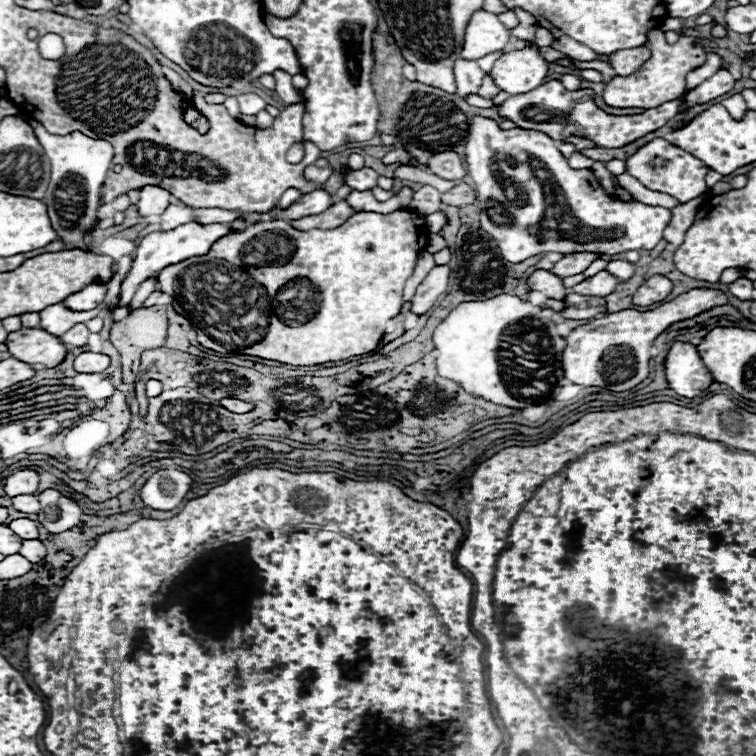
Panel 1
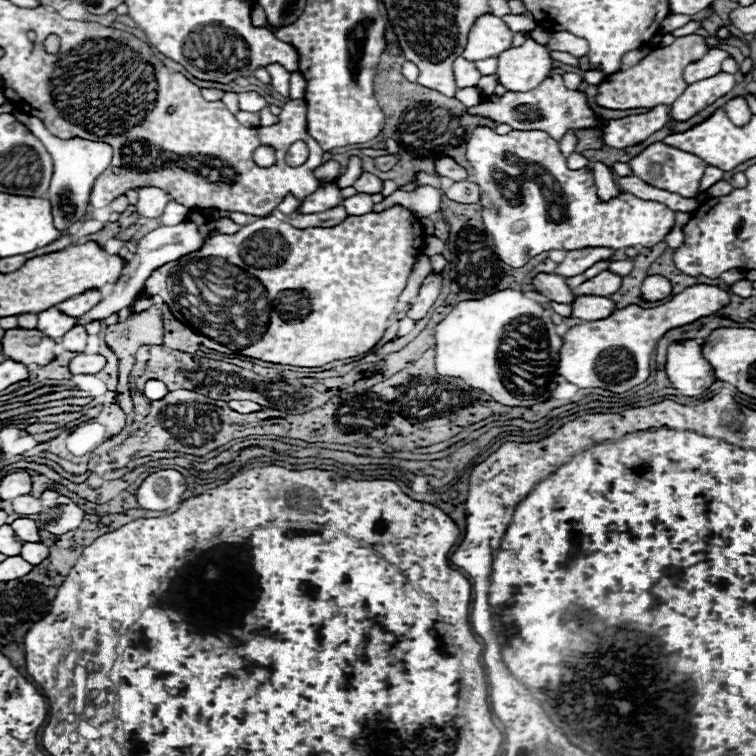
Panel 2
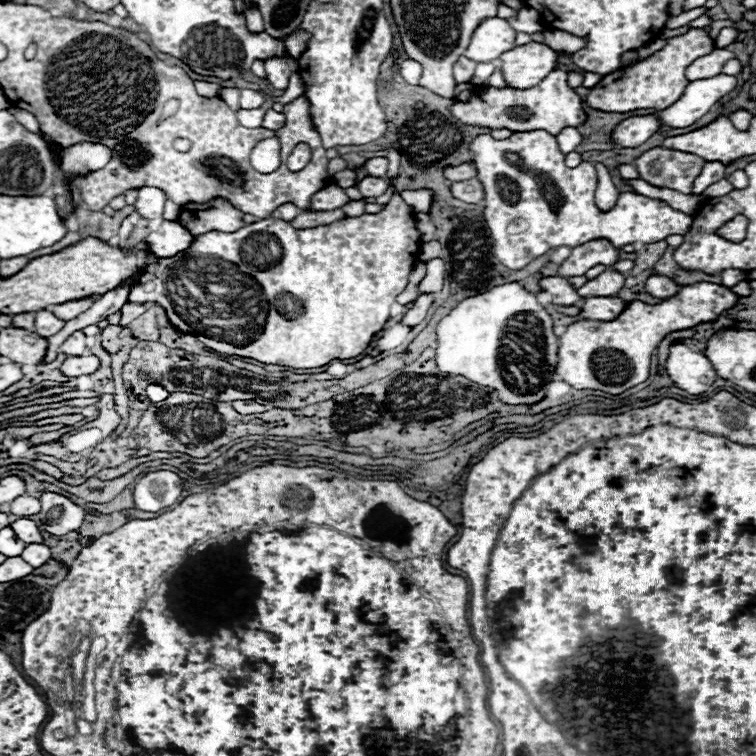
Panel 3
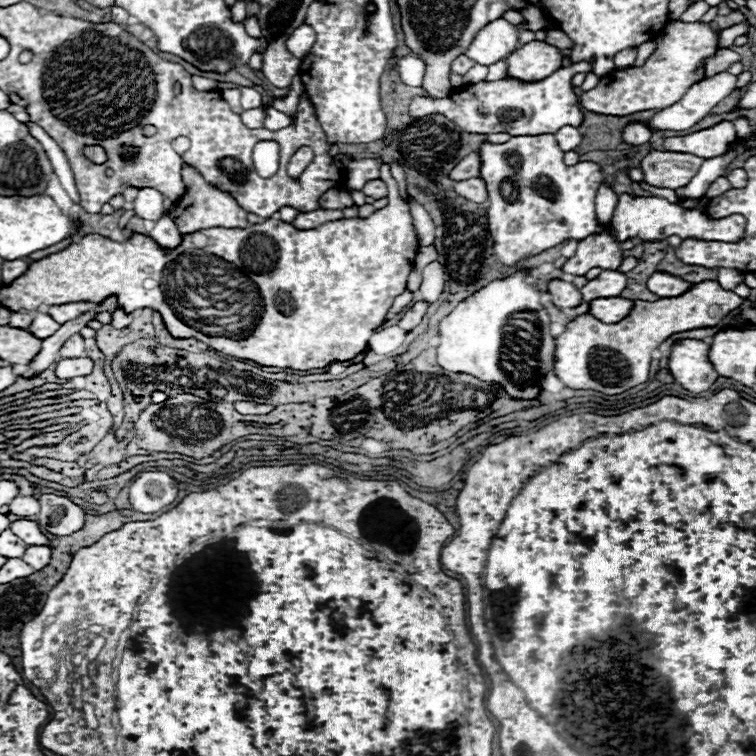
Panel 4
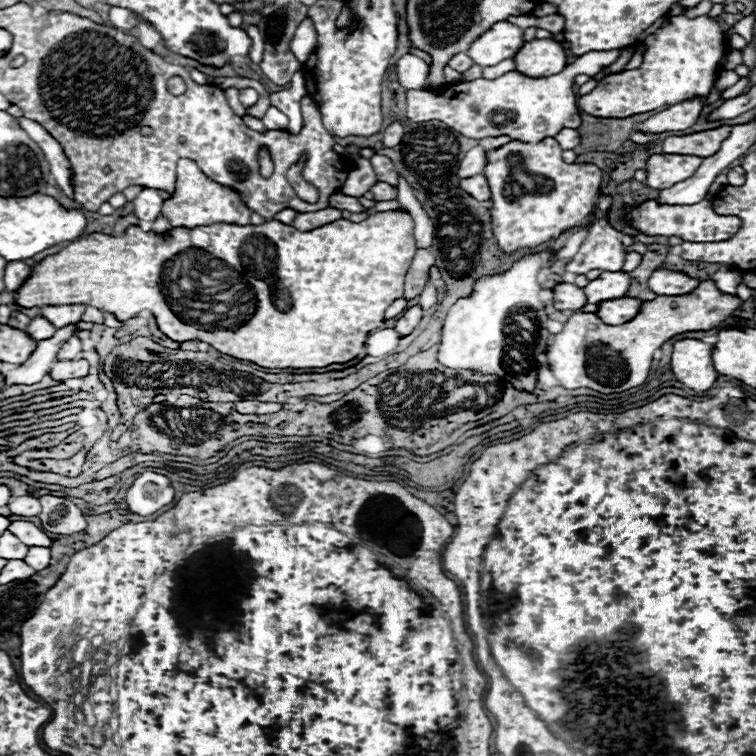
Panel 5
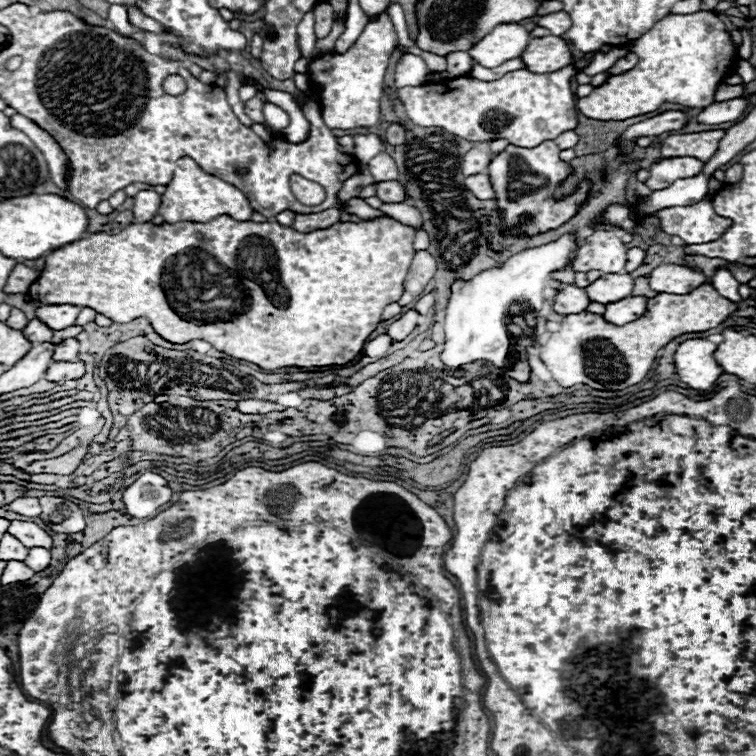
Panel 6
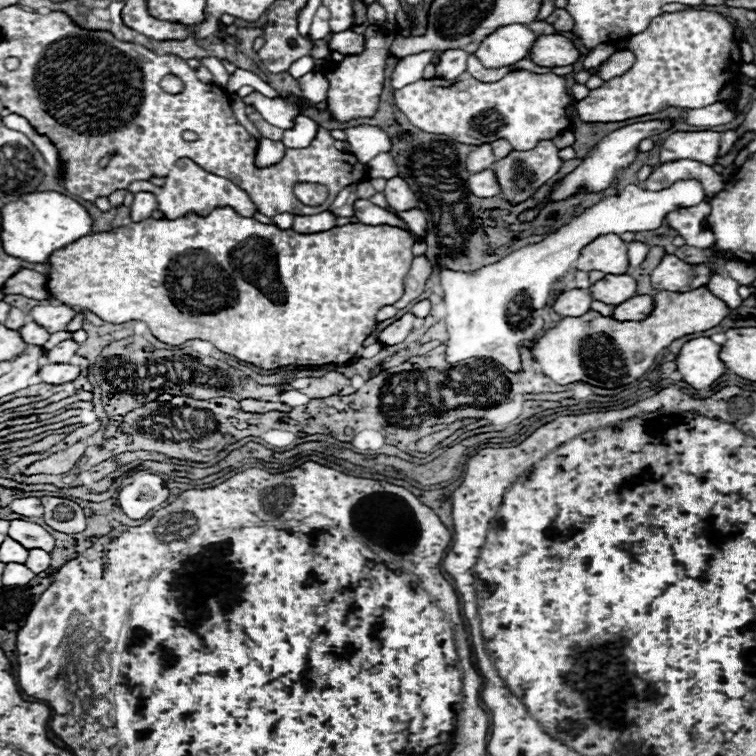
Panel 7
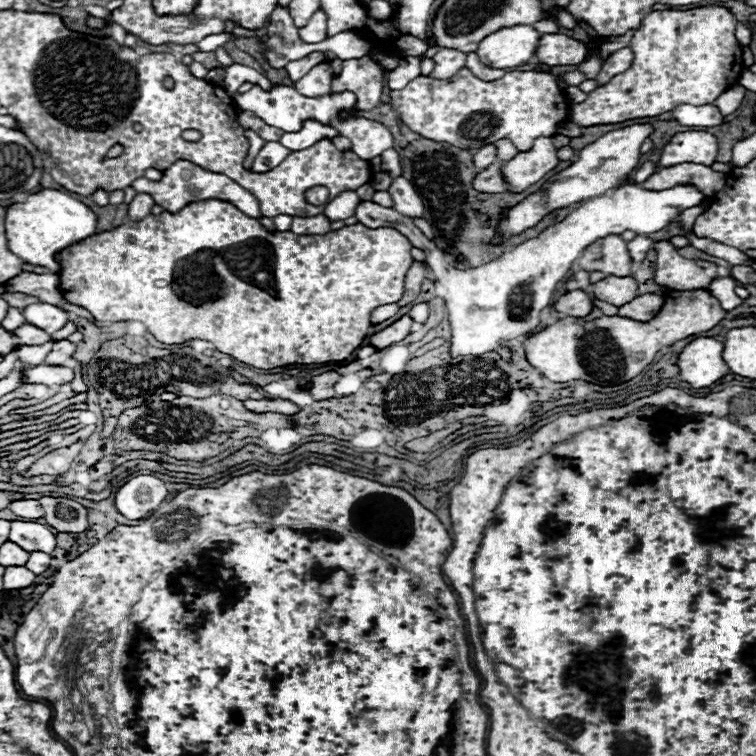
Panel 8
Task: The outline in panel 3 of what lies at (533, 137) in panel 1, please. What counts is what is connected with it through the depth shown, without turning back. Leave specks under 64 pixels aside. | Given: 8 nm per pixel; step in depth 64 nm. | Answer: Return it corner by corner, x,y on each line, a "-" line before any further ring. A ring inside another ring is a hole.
544,130
518,132
506,140
494,140
490,134
480,134
474,138
474,144
470,146
470,150
472,150
472,160
478,172
476,178
484,184
484,192
486,192
484,218
492,236
494,254
504,266
512,270
524,268
530,260
558,246
576,248
596,238
606,238
616,248
622,248
634,242
652,244
652,242
666,240
670,234
684,236
694,222
692,214
674,210
664,200
646,198
634,192
622,192
620,202
616,202
616,206
610,212
600,212
594,204
594,190
598,186
596,166
590,162
582,162
576,168
568,168
564,164
564,154
560,152
556,138

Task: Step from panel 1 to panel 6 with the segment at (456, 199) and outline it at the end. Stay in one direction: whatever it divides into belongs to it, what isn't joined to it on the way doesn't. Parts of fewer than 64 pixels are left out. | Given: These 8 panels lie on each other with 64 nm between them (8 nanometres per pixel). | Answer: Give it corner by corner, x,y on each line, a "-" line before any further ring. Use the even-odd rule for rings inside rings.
484,172
480,176
468,176
464,180
464,186
478,198
478,200
490,200
494,198
494,188
490,182
490,176

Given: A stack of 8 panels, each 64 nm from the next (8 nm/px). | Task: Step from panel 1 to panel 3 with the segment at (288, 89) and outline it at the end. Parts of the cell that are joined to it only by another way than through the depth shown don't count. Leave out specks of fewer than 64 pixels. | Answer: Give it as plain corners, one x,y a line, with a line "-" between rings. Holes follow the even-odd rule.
272,56
272,58
264,60
264,68
266,68
266,78
268,78
268,82
270,82
276,90
286,90
290,76
292,76
294,72
298,72
298,60
292,58
292,56
286,56
286,58

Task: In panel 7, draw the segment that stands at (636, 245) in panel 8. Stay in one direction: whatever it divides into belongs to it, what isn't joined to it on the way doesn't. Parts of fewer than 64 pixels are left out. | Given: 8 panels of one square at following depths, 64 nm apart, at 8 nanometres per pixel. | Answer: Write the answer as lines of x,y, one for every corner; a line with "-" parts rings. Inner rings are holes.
636,240
628,242
628,260
630,260
630,268
632,270
644,262
644,258
648,254
648,248
650,246
644,244
644,242
636,242

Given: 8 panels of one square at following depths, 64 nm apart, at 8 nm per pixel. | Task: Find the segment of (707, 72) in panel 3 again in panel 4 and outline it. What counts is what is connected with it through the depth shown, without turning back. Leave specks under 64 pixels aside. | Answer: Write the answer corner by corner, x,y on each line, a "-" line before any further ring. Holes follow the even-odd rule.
720,48
720,52
718,52
712,60
708,60
706,72
708,72
708,76
726,72
734,62
740,62
740,54
736,54
736,52
730,50
730,48

